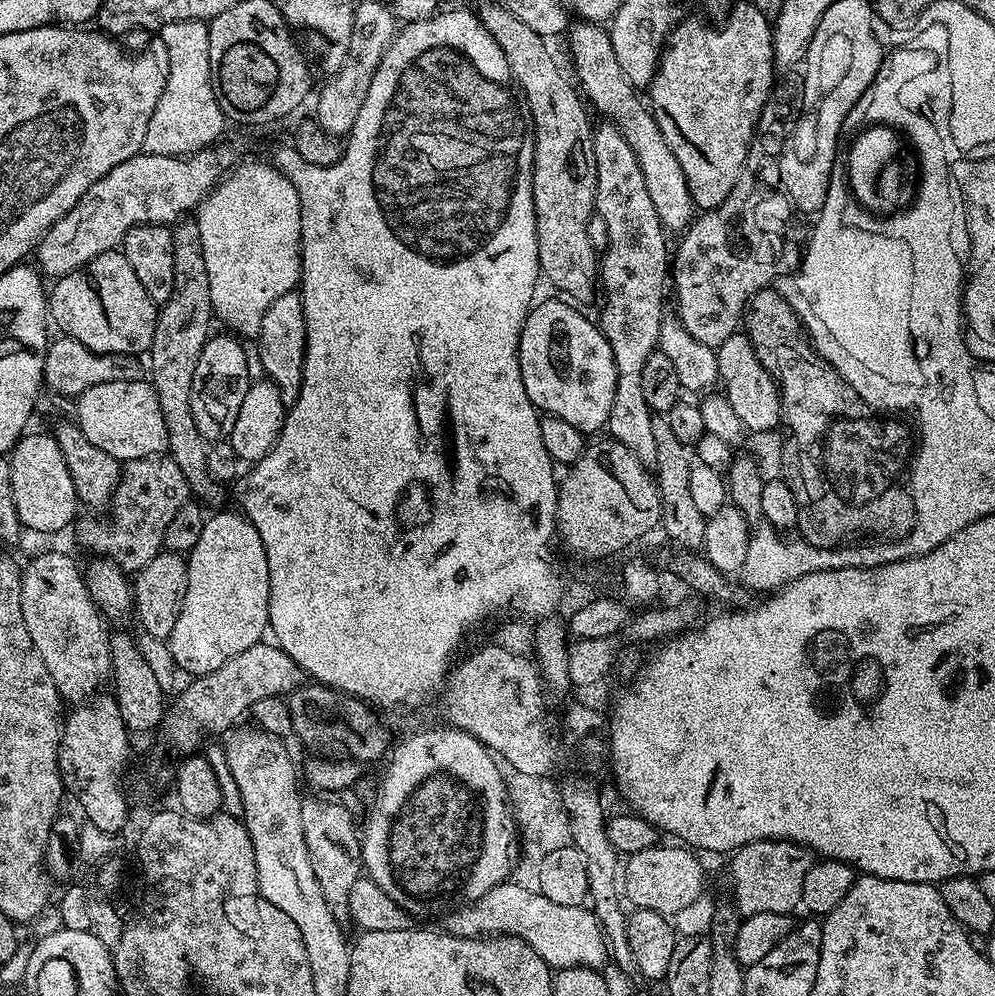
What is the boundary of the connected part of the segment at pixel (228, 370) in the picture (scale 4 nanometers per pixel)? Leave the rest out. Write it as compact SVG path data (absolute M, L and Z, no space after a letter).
M213 335L206 342L198 358L198 370L194 370L194 386L190 398L190 410L194 410L194 426L203 434L205 441L227 441L234 430L234 421L238 419L238 409L250 383L248 377L248 356L241 341L235 335Z

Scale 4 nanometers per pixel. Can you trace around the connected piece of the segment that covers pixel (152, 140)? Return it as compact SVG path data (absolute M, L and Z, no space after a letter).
M182 20L159 29L159 39L168 51L166 90L148 123L143 151L163 156L184 156L217 143L226 117L218 106L210 78L210 34L202 20Z

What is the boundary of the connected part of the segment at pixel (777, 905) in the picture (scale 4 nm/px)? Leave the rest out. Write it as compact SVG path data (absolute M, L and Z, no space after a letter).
M759 840L737 848L732 860L731 899L741 917L754 914L792 914L801 907L802 881L814 856L802 844L789 840Z

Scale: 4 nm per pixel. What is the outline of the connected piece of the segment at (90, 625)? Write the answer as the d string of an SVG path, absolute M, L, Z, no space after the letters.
M44 552L41 556L34 557L29 564L25 563L22 571L24 574L22 578L22 615L25 616L26 626L30 629L30 638L34 638L34 646L38 646L38 654L42 654L42 662L46 662L46 670L50 670L50 678L54 678L54 686L58 686L61 697L63 697L65 701L91 701L93 697L103 689L100 687L102 687L104 683L106 683L106 685L109 683L110 677L112 676L111 642L109 630L104 629L104 624L106 624L105 617L99 608L97 608L94 598L91 597L90 590L87 588L85 573L82 571L81 565L76 565L64 552Z

